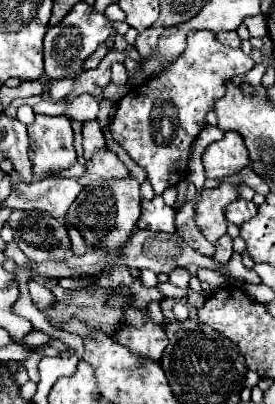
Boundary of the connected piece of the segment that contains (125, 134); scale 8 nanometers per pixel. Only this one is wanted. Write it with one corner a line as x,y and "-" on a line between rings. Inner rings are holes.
191,31
185,51
165,67
165,73
155,75
149,87
131,89
129,95
117,103
113,137
131,159
147,171
147,181
153,185
155,195
161,195
167,187
177,185
189,175
187,161
191,143
205,127
205,115
213,111
215,101
225,95
227,81
245,75
253,65
249,55
219,43
211,31

